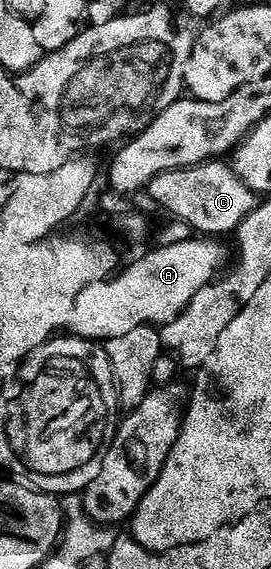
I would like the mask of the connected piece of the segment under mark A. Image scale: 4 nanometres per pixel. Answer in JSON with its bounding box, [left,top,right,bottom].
[68,238,226,342]

